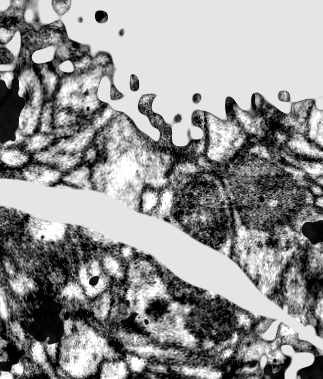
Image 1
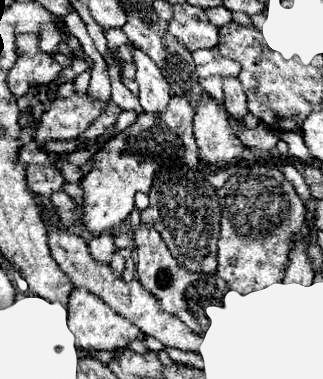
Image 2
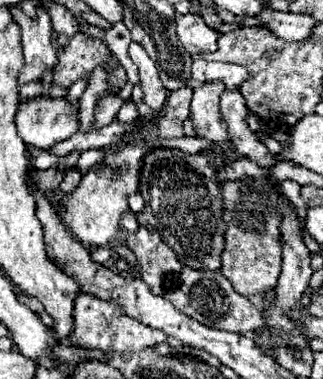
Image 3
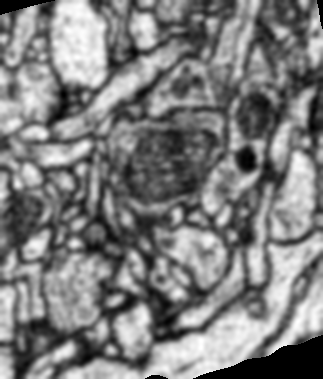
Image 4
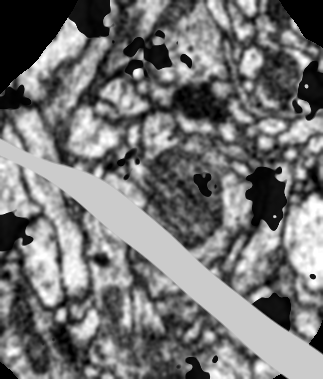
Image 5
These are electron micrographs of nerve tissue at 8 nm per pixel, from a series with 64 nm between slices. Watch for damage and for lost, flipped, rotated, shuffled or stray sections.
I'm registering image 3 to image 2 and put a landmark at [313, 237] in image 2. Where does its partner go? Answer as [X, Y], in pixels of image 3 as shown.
[310, 249]

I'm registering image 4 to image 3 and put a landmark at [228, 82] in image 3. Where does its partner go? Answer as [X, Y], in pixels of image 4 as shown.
[38, 143]

